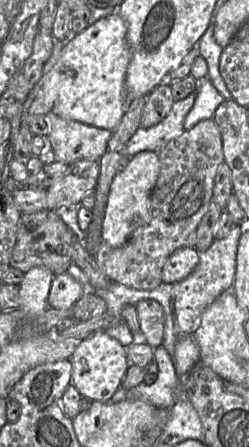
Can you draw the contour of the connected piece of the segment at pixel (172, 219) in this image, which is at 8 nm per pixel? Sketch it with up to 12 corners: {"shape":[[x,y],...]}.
{"shape":[[213,119],[158,151],[150,221],[98,244],[111,280],[137,290],[197,227],[224,162]]}

